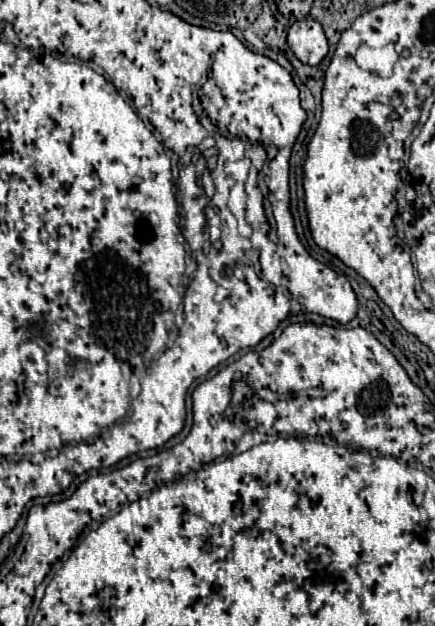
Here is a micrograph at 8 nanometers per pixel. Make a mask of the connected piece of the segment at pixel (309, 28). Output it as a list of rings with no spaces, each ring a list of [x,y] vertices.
[[[300,19],[290,25],[288,45],[294,51],[294,55],[308,65],[318,65],[328,53],[324,29],[314,19]]]

